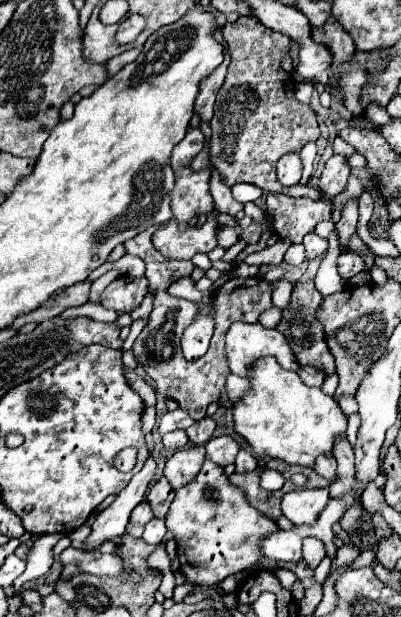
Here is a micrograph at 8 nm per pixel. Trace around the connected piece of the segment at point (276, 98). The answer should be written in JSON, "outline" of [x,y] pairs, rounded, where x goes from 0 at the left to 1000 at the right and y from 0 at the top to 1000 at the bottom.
{"outline":[[[599,26],[589,36],[554,45],[569,68],[574,107],[564,130],[544,149],[534,191],[524,198],[524,259],[549,279],[564,301],[594,295],[633,298],[653,308],[696,311],[731,319],[808,321],[798,308],[776,301],[703,301],[688,288],[688,263],[713,246],[748,246],[773,227],[793,227],[798,211],[788,185],[748,169],[733,156],[738,133],[698,100],[723,81],[723,62],[653,42],[628,26]]]}

